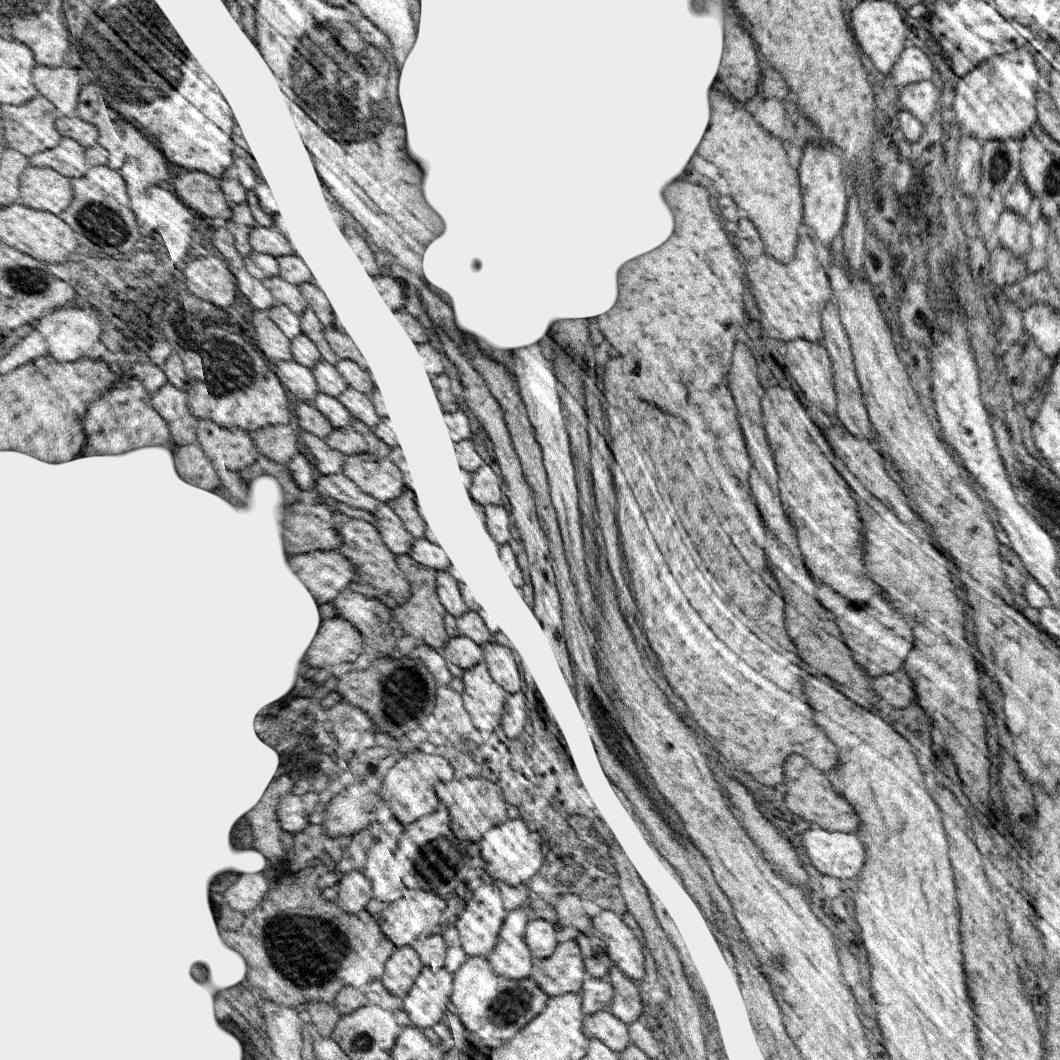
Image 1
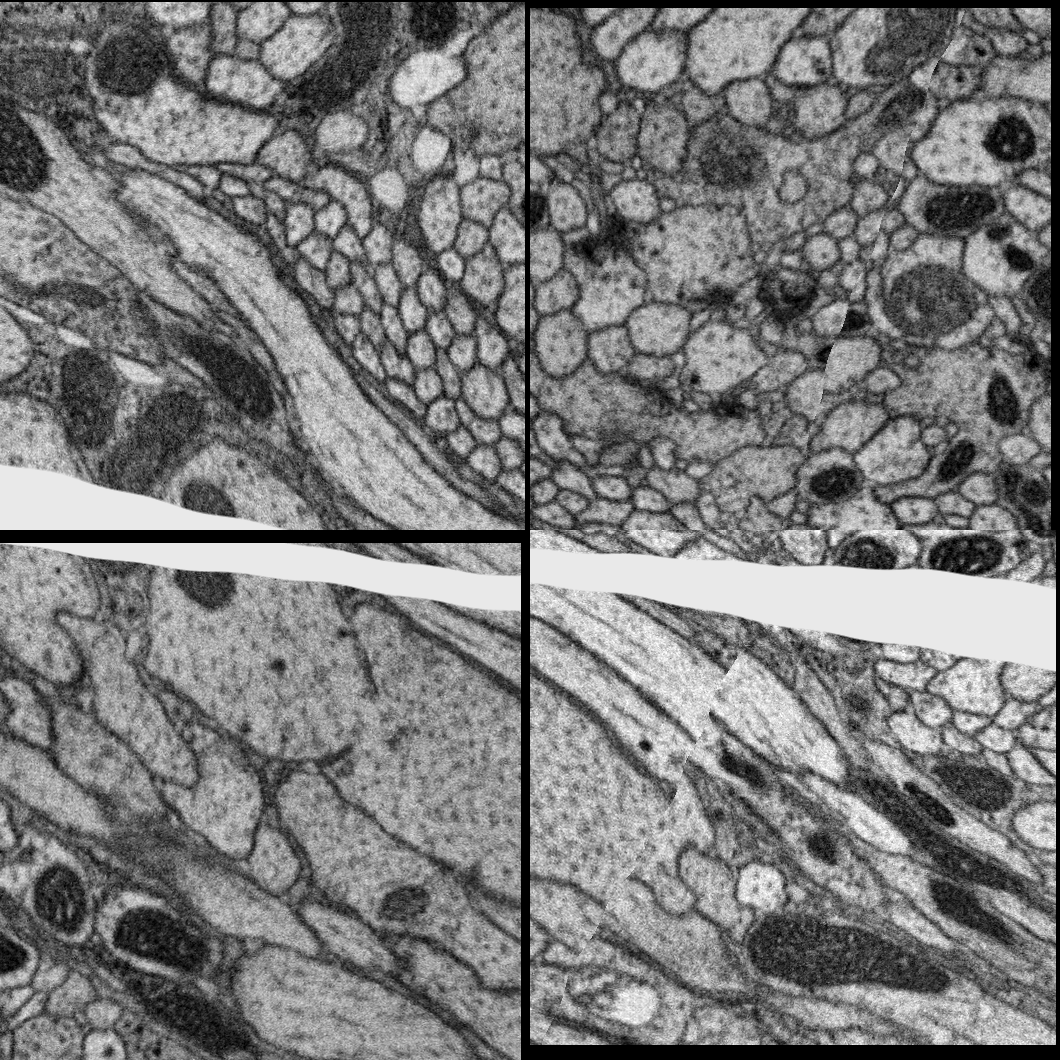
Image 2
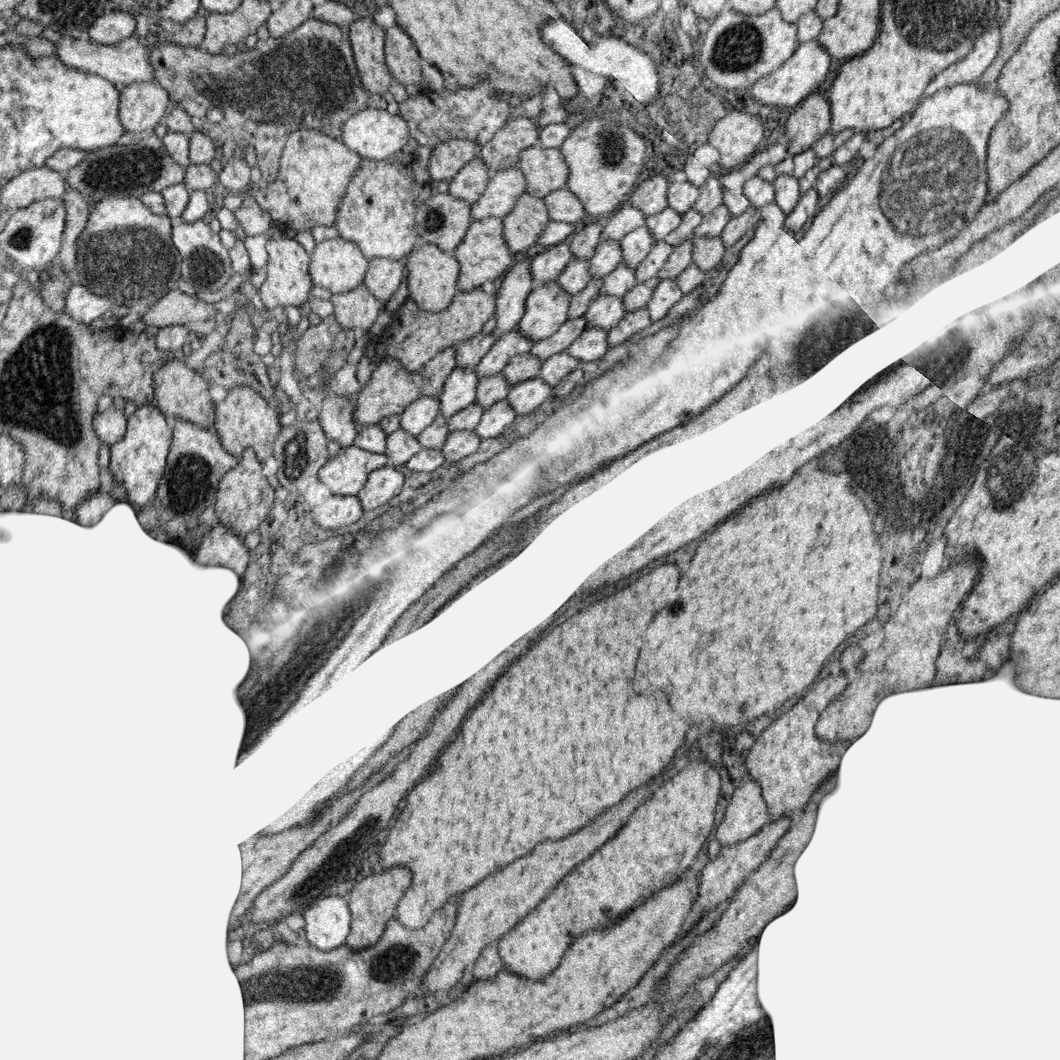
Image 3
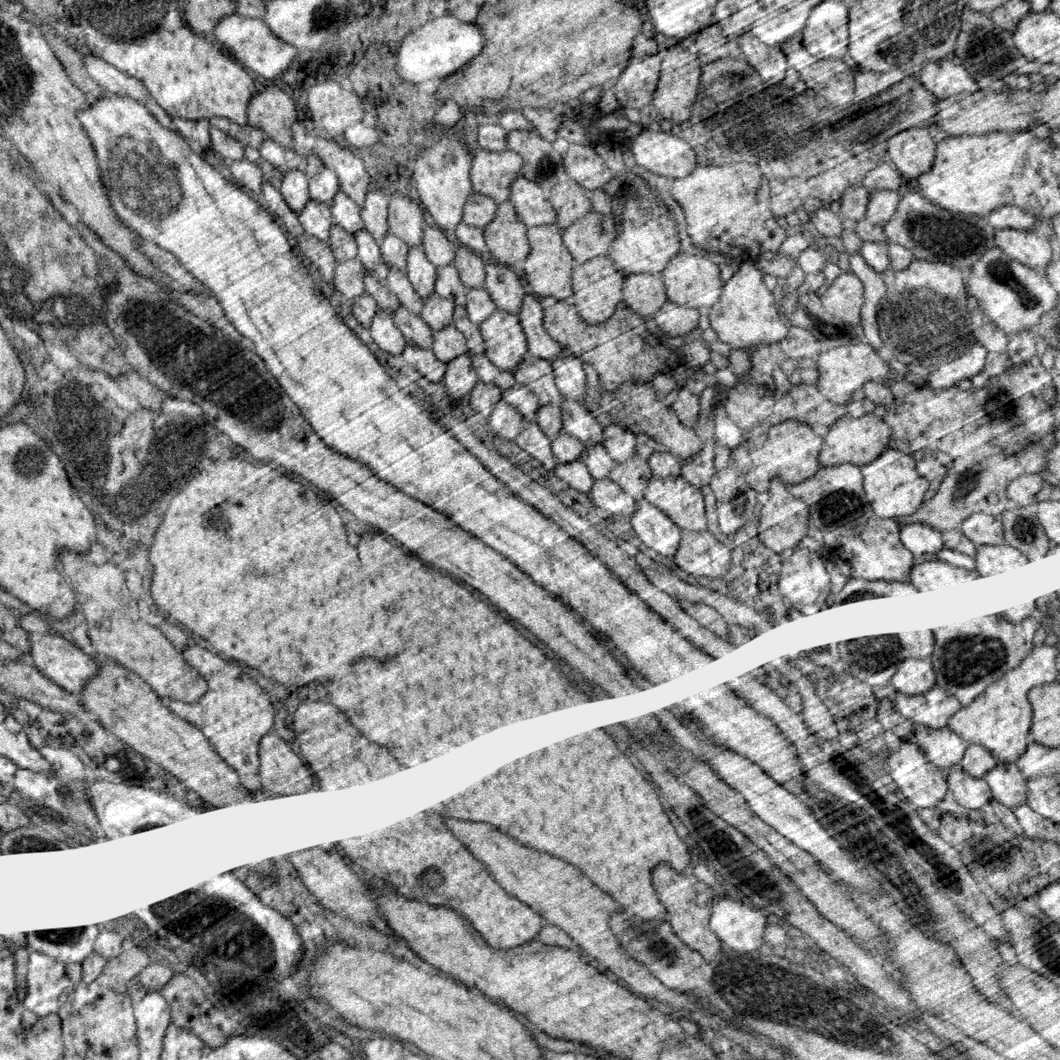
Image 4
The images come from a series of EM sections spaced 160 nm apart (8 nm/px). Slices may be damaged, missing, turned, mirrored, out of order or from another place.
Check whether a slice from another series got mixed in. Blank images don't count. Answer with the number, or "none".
none

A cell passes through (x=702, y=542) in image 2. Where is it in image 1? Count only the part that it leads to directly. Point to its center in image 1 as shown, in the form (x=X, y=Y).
(x=513, y=718)

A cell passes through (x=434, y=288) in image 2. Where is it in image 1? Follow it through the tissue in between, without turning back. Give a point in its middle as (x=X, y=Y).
(x=296, y=379)

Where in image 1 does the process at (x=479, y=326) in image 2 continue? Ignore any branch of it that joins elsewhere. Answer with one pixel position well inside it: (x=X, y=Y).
(x=329, y=462)

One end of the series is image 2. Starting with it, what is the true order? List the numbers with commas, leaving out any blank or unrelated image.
2, 4, 3, 1

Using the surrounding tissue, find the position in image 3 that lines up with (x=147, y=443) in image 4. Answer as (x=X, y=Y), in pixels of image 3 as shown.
(x=896, y=456)

